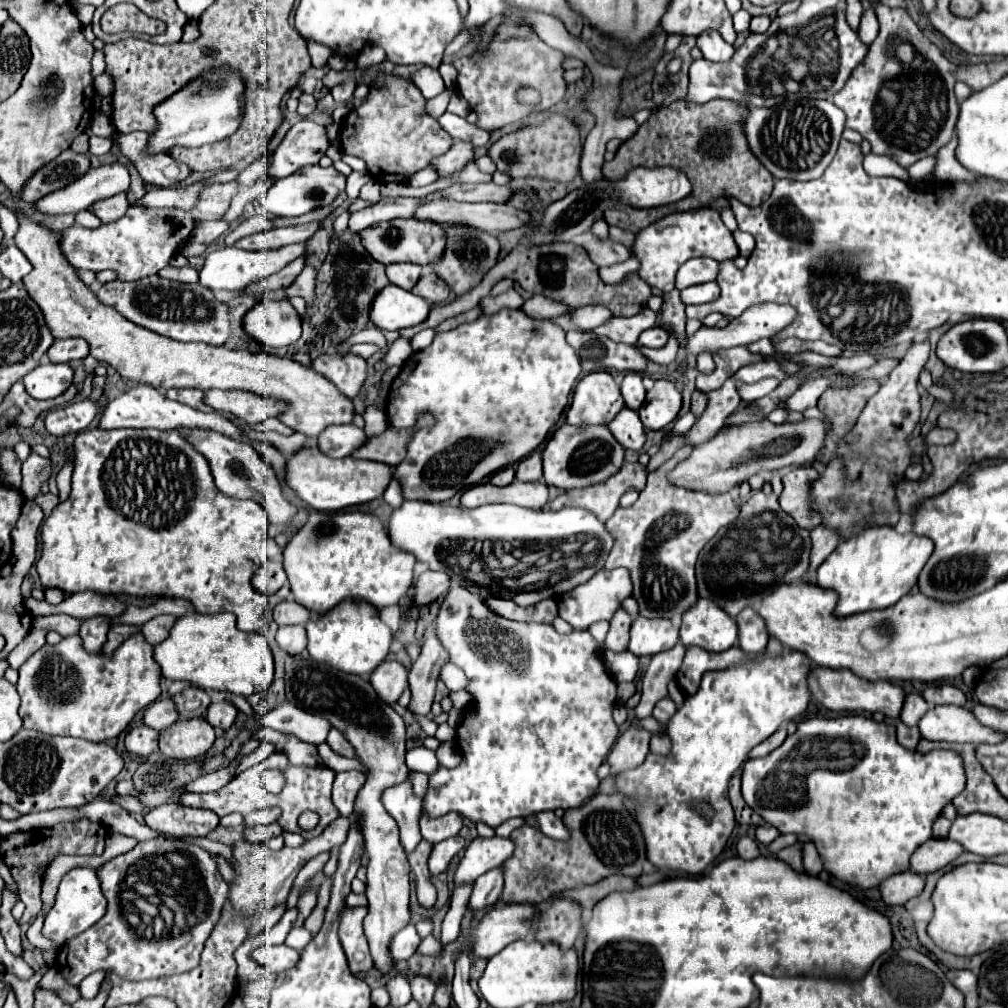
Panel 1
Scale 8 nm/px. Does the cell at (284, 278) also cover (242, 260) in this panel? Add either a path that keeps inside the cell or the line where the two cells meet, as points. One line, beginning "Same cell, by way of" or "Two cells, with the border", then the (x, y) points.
Two cells, with the border (252, 286), (258, 284), (259, 281), (267, 279), (267, 277), (271, 278), (275, 273), (278, 273), (294, 261)

